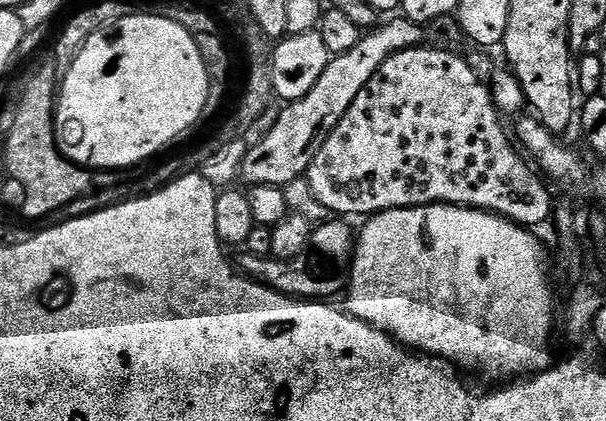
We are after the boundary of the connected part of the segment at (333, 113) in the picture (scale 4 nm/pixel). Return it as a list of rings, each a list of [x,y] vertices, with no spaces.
[[[403,18],[383,24],[371,29],[367,34],[361,35],[360,41],[352,50],[346,50],[341,56],[332,56],[311,90],[301,100],[291,101],[287,106],[280,108],[280,117],[274,123],[273,128],[262,138],[262,142],[247,149],[244,160],[239,166],[238,176],[241,181],[245,180],[245,185],[278,184],[283,186],[301,179],[307,173],[321,139],[327,136],[332,131],[332,127],[343,118],[346,110],[354,102],[354,98],[363,90],[364,84],[370,82],[370,78],[374,78],[374,74],[380,69],[382,62],[386,62],[386,58],[390,58],[395,52],[401,52],[406,48],[418,48],[425,43],[425,29],[421,25]]]

